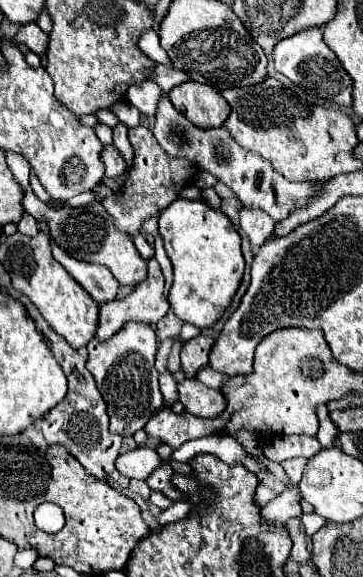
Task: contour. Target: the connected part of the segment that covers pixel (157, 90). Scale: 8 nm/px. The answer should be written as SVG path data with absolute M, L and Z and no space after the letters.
M144 80L144 82L136 82L134 86L128 88L128 102L132 106L136 106L144 116L154 116L156 108L158 108L158 98L162 98L162 88L152 82L152 80Z

